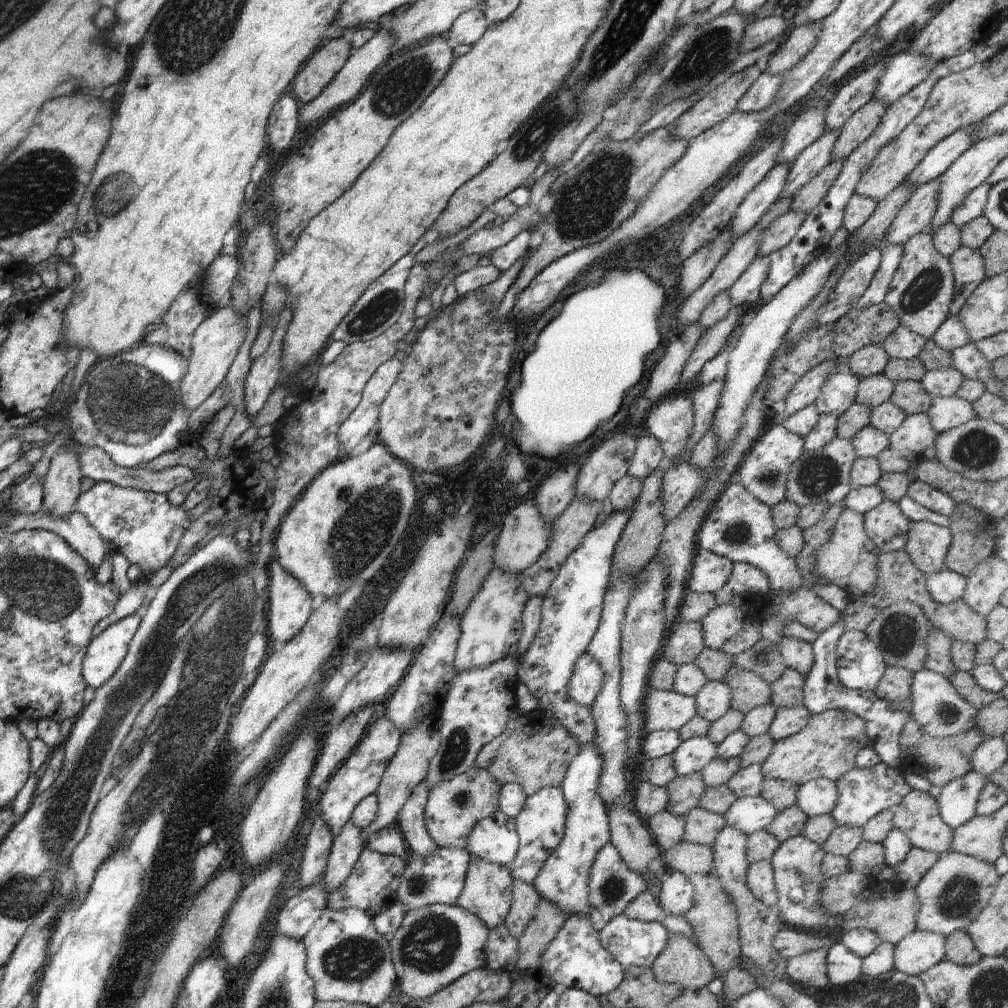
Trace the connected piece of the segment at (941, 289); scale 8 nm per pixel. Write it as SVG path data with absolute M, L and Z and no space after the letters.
M929 230L904 244L900 267L888 288L885 304L892 308L901 324L930 340L949 316L950 304L955 294L955 281L949 258L944 257L933 246L933 236Z

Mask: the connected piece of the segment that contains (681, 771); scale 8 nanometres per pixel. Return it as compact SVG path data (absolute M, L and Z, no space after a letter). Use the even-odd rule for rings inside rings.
M692 737L671 754L674 768L678 775L689 775L701 772L715 758L717 744L710 742L708 737Z

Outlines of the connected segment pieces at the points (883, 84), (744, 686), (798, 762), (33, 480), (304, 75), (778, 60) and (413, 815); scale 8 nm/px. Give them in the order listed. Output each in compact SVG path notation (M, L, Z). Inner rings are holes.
M912 50L909 53L896 53L894 56L888 58L888 64L886 64L886 70L880 80L878 80L878 86L874 90L874 98L888 104L888 107L902 98L905 94L908 94L917 84L920 84L923 80L926 80L930 76L930 72L936 68L938 62L928 58L928 56L922 56L920 52Z
M732 666L722 678L732 688L730 706L746 714L753 708L771 703L770 685L748 670Z
M846 709L827 710L811 715L804 730L798 734L775 741L768 758L761 764L765 779L776 779L802 785L817 778L837 781L856 766L856 754L869 746L866 720Z
M32 468L26 480L17 482L10 500L11 508L20 514L36 514L43 508L43 502L43 486Z
M340 36L337 39L323 42L323 45L311 54L306 66L298 71L293 80L294 86L292 88L294 88L294 94L296 94L302 105L316 100L322 94L324 88L334 80L334 76L344 68L346 61L350 57L350 50L352 50L352 45L349 39L345 36Z
M807 22L791 28L780 48L769 58L766 74L784 74L792 70L812 50L819 29L820 22Z
M425 780L412 790L412 795L404 804L403 810L398 814L395 823L403 833L409 852L422 858L434 855L439 848L436 842L428 835L425 828L425 809L430 788Z

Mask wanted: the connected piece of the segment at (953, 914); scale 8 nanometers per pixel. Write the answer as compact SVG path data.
M952 850L940 853L936 864L922 876L922 880L914 888L920 901L920 910L916 914L916 931L945 937L966 931L966 927L988 906L999 880L994 864L984 862L984 859Z

